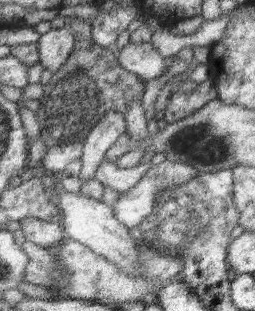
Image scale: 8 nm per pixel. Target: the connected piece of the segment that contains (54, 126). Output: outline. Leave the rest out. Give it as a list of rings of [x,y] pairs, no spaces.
[[[69,18],[65,27],[75,36],[73,51],[66,64],[43,87],[44,97],[36,112],[43,143],[48,148],[83,141],[108,110],[118,110],[125,115],[130,102],[142,98],[146,91],[140,77],[130,74],[117,63],[114,48],[99,47],[93,41],[89,21]]]

